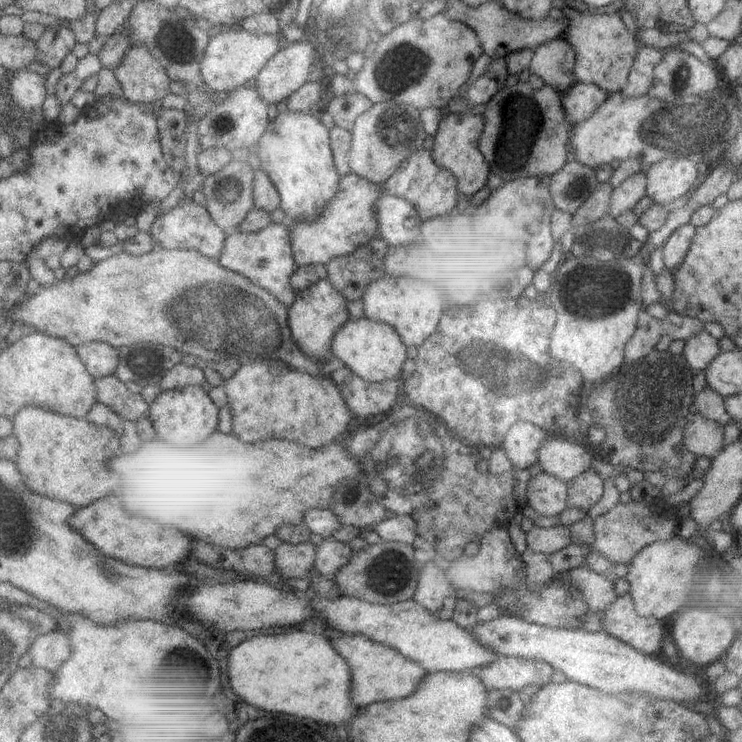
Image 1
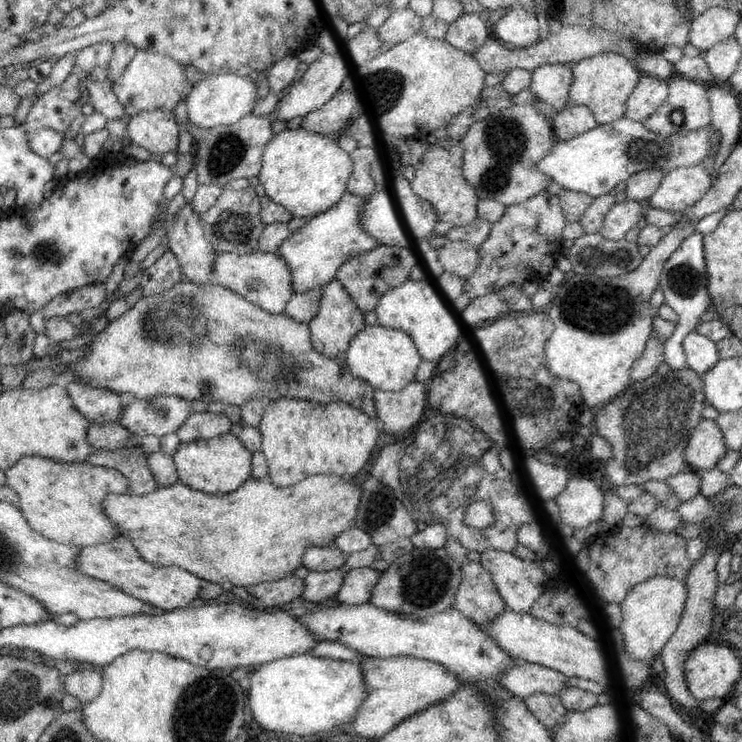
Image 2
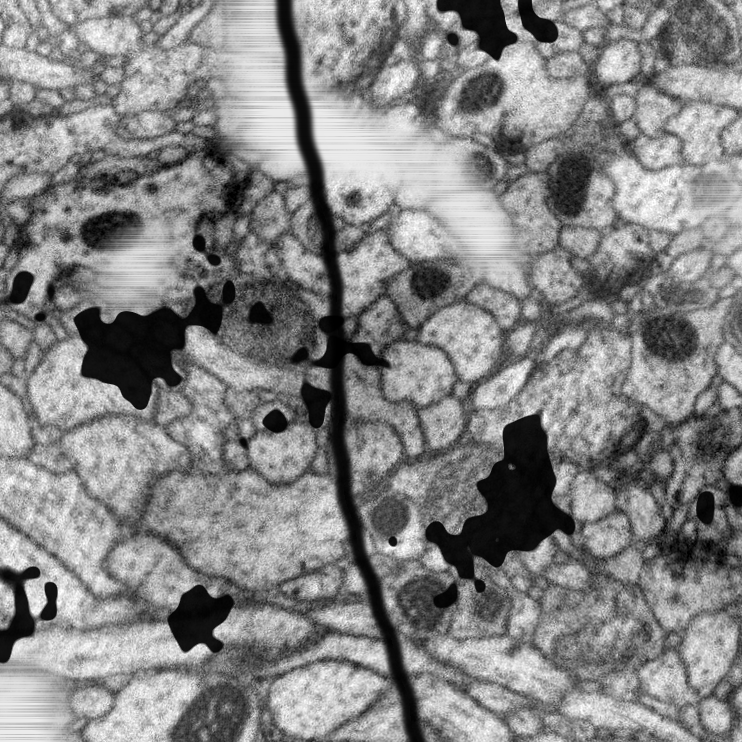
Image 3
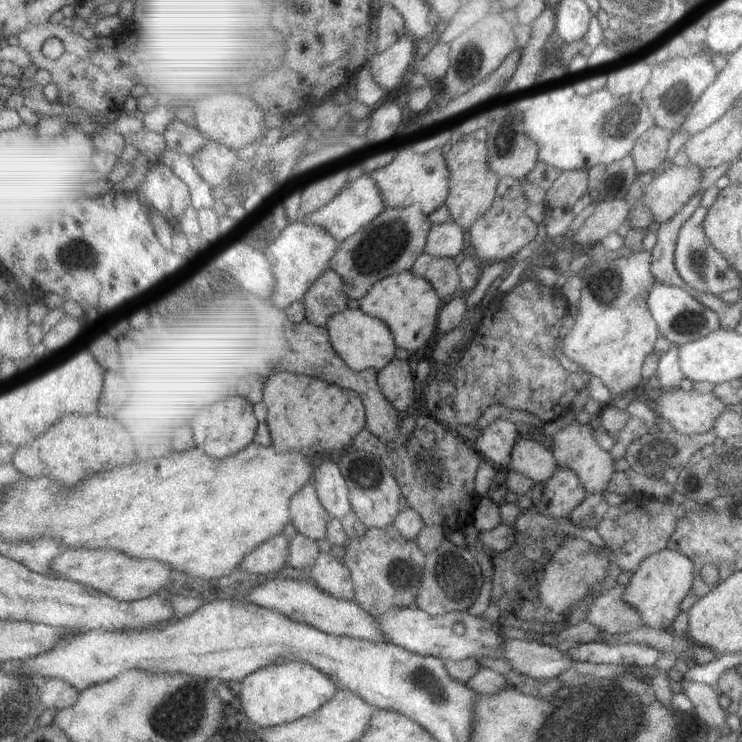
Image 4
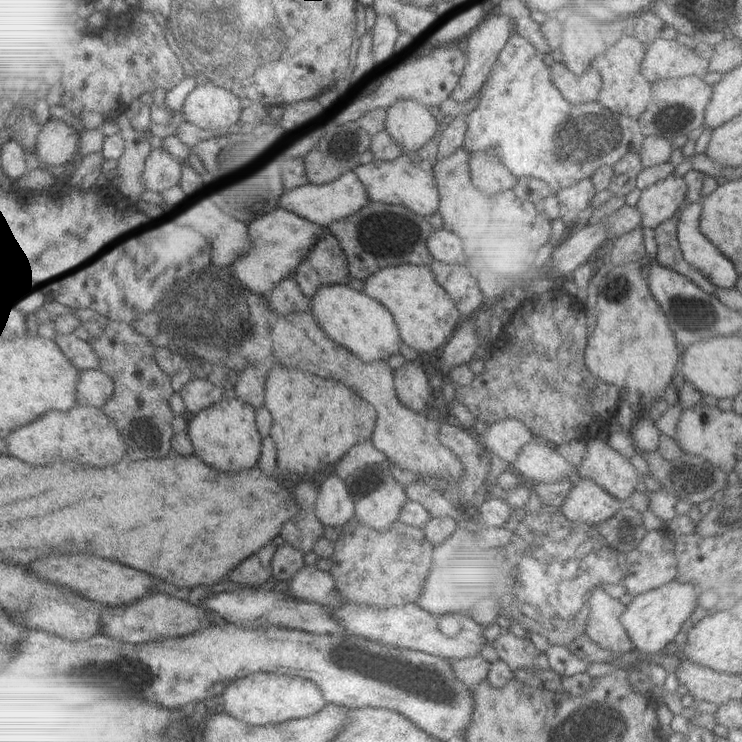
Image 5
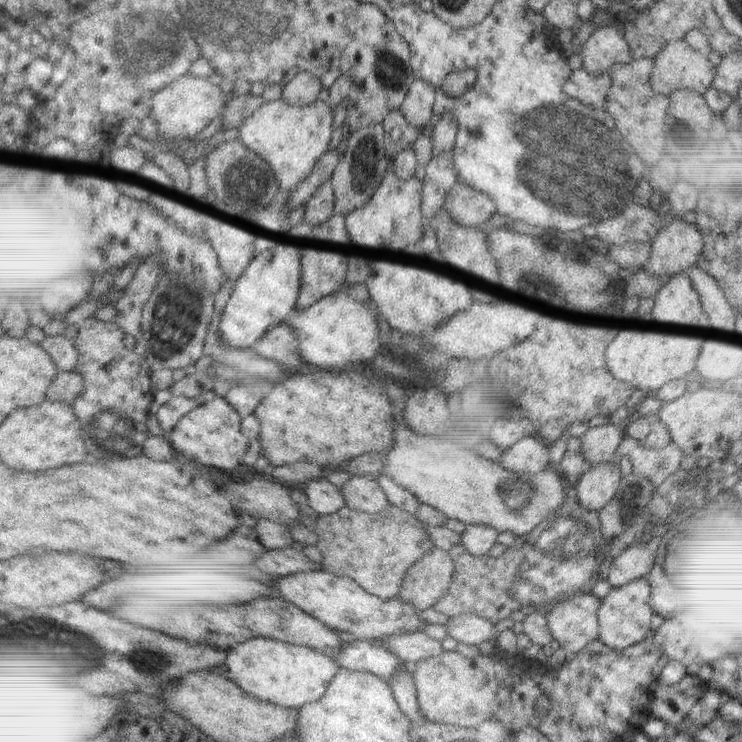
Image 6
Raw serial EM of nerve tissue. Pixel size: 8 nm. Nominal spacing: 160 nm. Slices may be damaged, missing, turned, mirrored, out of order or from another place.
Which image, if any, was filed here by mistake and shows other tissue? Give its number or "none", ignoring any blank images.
none

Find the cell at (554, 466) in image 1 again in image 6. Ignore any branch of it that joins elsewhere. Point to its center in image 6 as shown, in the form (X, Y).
(527, 455)

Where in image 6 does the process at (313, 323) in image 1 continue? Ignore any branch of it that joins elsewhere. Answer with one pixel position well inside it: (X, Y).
(324, 260)

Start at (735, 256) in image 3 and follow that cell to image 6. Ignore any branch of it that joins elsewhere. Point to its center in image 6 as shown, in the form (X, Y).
(678, 247)

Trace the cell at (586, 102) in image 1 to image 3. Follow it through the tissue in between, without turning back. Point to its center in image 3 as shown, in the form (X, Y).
(655, 154)

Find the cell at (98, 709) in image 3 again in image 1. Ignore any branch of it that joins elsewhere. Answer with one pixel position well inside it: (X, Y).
(51, 651)

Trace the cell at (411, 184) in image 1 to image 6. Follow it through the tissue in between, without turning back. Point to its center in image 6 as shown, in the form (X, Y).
(392, 215)

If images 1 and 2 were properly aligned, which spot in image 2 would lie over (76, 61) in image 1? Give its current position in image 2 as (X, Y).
(80, 113)

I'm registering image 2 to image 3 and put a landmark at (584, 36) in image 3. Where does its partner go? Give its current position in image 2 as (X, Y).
(482, 7)

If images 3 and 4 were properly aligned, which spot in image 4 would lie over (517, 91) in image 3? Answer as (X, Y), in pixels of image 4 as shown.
(487, 77)

